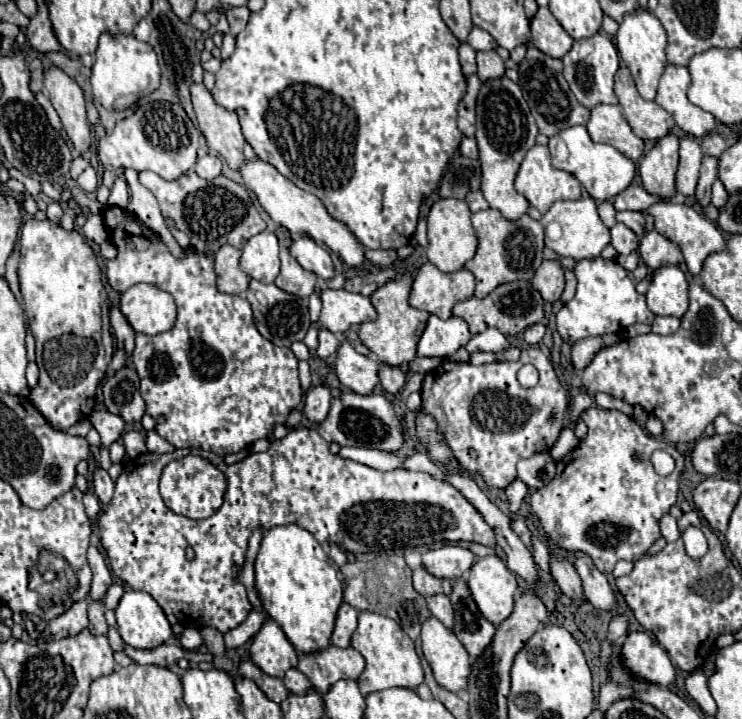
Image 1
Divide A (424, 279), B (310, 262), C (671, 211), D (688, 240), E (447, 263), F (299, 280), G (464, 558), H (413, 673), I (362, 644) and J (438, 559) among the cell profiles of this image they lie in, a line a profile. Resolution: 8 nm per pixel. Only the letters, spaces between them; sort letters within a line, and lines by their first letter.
A
B
C D
E
F
G J
H I

